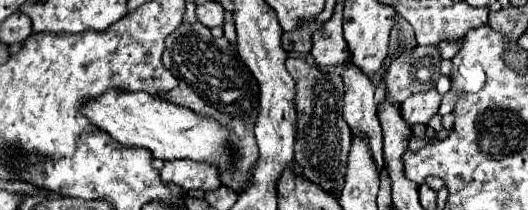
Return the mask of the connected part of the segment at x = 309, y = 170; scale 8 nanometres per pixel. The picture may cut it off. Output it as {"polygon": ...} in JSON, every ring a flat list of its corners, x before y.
{"polygon":[[287,59,285,65,297,85,295,161,303,167,303,175,311,183,321,185,325,191,341,189,347,169,347,153,351,147,351,129,343,119,343,81,337,73,321,71,305,59]]}

